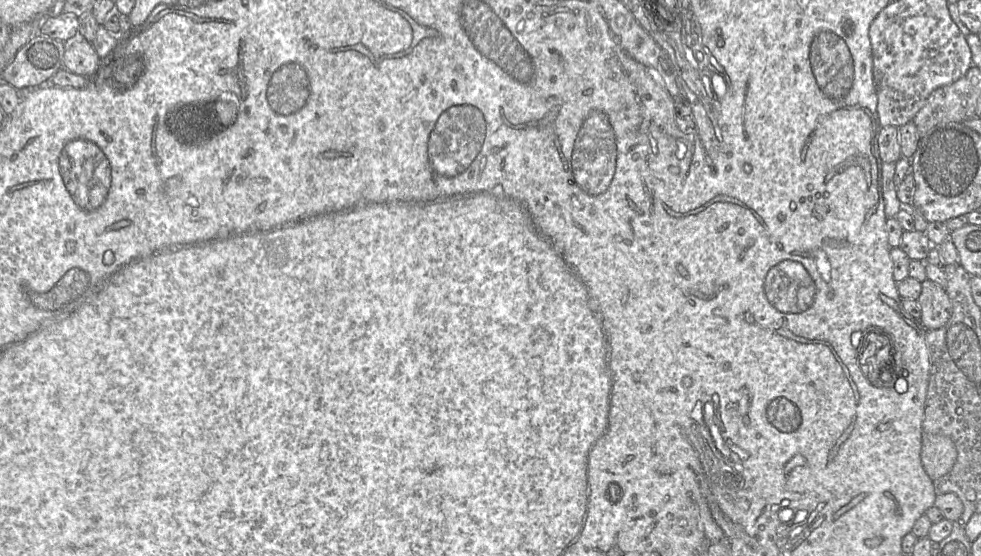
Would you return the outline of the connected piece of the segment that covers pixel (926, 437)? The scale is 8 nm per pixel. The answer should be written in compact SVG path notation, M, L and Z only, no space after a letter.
M922 433L921 461L932 481L948 474L956 460L957 448L947 436Z

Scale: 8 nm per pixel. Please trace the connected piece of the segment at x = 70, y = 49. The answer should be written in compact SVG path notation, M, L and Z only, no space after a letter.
M76 37L66 44L63 56L64 69L91 78L100 64L100 57L92 44L81 37Z

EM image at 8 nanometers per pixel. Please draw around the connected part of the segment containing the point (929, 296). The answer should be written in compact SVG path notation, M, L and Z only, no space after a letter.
M929 279L922 282L917 302L921 309L920 324L926 330L943 327L951 317L952 304L948 294L939 284Z

